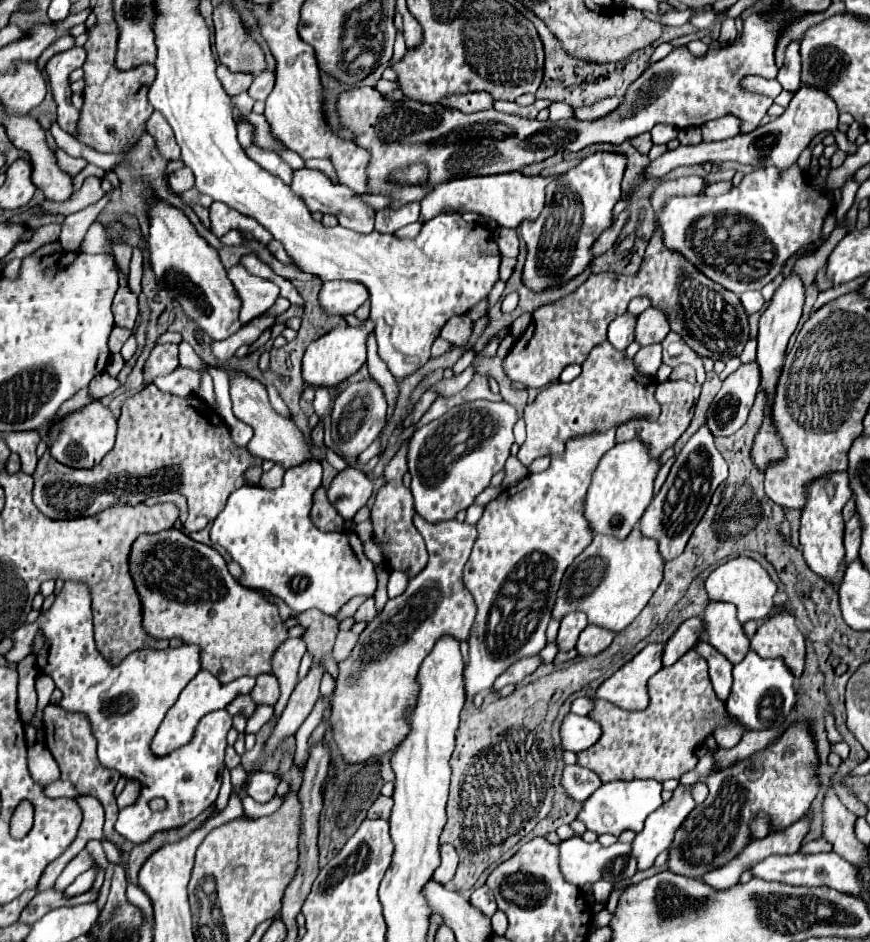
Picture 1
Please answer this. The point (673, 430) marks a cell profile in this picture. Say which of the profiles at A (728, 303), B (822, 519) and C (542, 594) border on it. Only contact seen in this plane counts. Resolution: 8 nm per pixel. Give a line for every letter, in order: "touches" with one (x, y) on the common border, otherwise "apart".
A: apart
B: apart
C: touches (616, 434)

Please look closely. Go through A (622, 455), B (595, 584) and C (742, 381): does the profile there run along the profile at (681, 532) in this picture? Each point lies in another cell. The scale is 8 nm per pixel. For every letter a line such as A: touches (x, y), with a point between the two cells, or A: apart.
A: touches (645, 510)
B: touches (655, 540)
C: touches (709, 430)

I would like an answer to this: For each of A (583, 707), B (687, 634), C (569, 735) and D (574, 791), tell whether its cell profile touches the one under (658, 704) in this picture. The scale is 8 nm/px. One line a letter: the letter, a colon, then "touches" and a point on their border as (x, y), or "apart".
A: touches (593, 707)
B: touches (679, 659)
C: touches (600, 736)
D: touches (591, 770)

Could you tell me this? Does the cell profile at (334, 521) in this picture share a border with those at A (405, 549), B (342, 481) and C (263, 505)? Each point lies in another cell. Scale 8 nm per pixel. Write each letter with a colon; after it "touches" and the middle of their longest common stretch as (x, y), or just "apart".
A: apart
B: touches (334, 507)
C: touches (311, 519)

